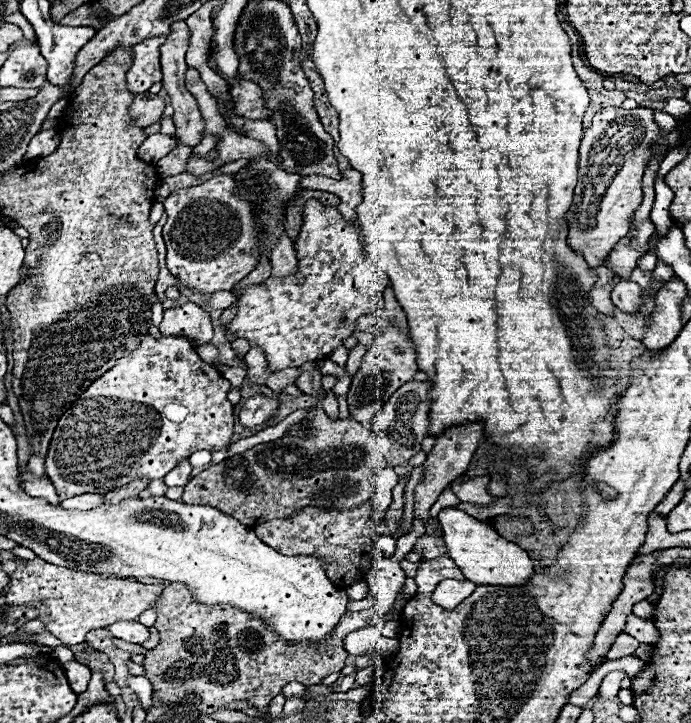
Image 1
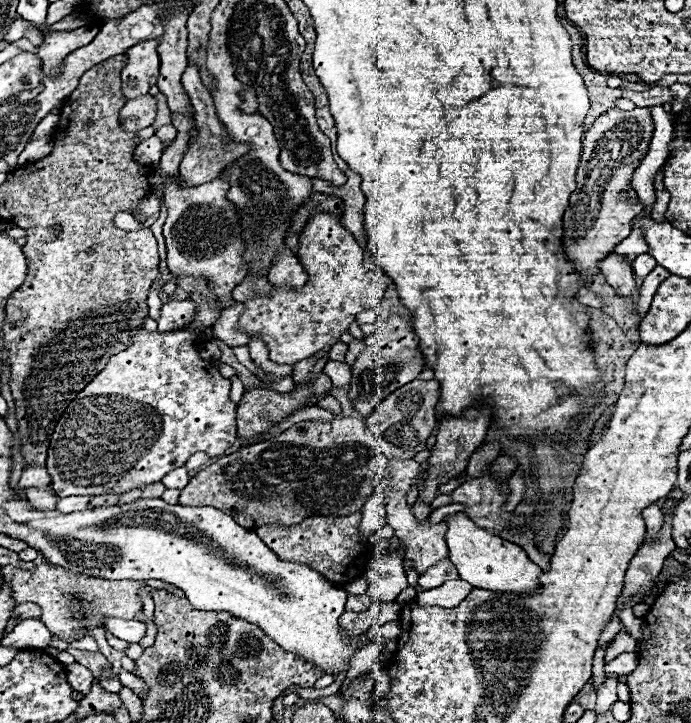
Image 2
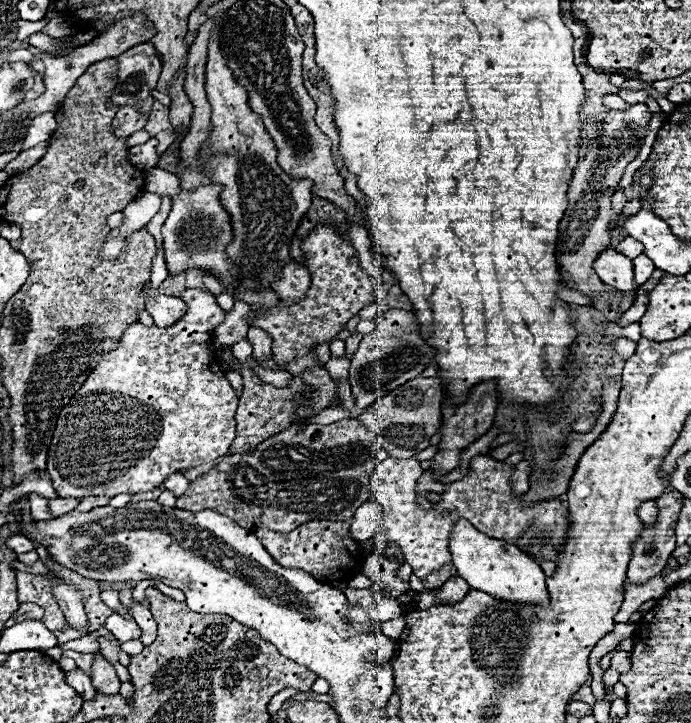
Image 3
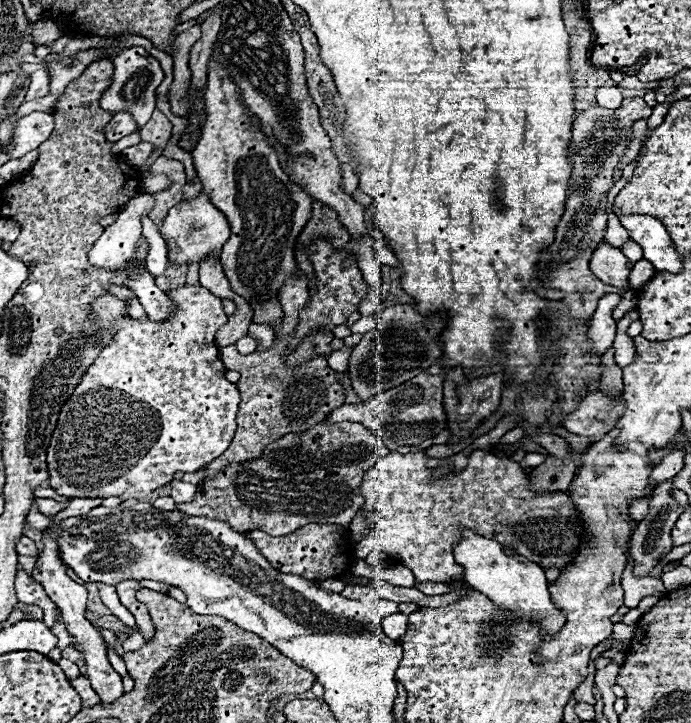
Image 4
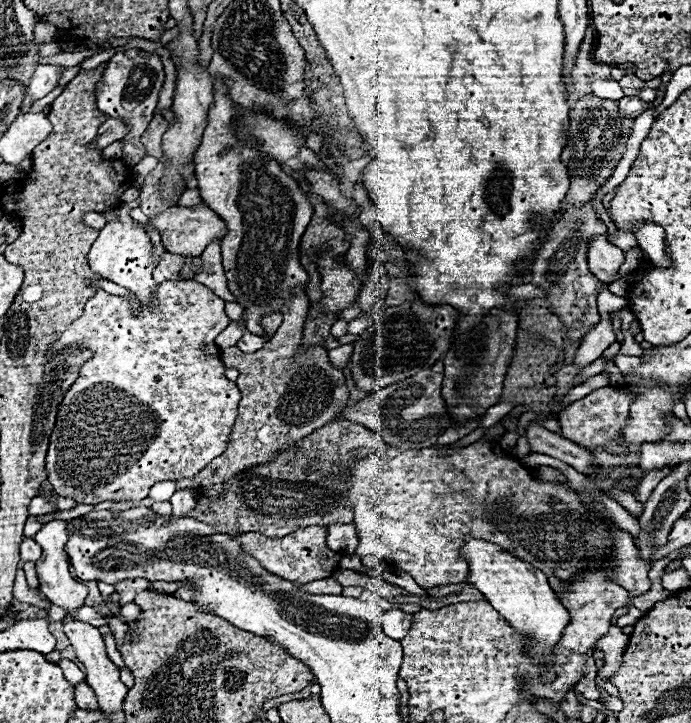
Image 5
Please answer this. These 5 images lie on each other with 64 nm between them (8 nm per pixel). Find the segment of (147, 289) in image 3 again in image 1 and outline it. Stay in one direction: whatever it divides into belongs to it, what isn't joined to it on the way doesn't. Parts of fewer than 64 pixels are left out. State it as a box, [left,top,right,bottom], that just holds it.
[158,302,214,344]

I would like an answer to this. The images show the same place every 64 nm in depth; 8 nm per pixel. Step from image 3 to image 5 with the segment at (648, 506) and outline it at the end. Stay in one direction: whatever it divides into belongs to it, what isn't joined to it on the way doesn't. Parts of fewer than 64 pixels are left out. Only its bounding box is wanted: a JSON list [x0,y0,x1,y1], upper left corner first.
[610,488,642,516]

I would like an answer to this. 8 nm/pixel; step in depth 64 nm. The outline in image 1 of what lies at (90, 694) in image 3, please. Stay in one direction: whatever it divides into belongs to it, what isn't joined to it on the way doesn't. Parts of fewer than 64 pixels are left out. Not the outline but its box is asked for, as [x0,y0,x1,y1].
[64,662,92,694]

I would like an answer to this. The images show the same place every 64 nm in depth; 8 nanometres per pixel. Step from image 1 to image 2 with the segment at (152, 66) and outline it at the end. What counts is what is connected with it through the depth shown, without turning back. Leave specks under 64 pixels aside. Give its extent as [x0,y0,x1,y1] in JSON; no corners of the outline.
[122,40,160,100]

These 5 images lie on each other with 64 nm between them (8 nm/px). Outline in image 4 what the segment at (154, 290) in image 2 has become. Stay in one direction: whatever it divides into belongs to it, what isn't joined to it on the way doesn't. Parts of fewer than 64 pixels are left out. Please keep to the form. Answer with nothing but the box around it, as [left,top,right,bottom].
[142,216,166,276]

